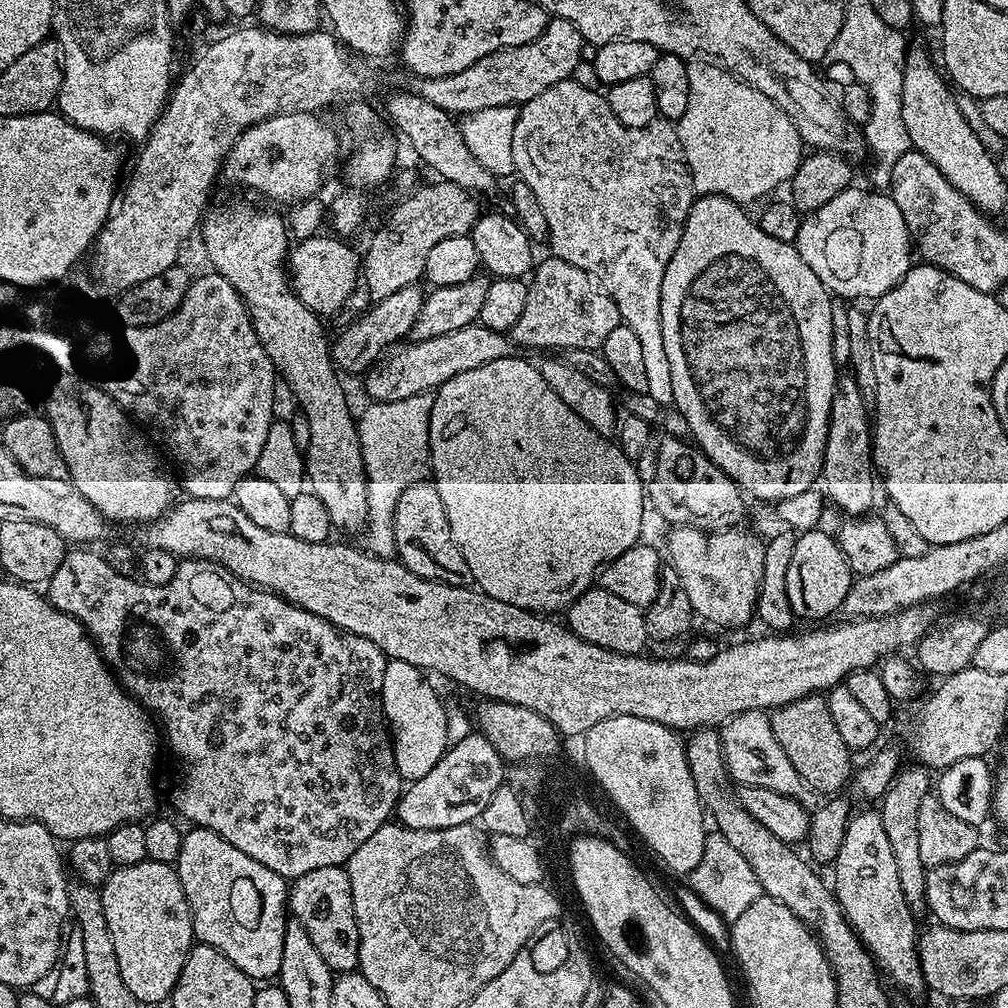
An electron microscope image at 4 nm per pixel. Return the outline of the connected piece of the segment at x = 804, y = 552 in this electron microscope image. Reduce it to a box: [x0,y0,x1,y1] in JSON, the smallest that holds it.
[786,531,854,620]

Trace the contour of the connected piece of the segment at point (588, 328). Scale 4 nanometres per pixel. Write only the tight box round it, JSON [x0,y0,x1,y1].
[510,254,621,353]

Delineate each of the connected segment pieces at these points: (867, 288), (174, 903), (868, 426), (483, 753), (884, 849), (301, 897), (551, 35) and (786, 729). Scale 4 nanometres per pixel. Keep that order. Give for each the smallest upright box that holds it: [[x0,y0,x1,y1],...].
[[795,186,914,300],[100,859,194,1005],[819,375,878,518],[395,734,505,830],[834,810,926,998],[288,866,360,974],[410,19,586,118],[770,694,854,794]]

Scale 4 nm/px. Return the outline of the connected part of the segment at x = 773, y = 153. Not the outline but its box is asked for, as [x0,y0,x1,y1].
[676,58,806,206]

